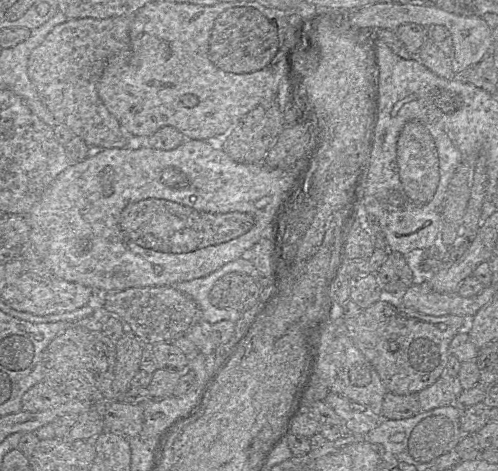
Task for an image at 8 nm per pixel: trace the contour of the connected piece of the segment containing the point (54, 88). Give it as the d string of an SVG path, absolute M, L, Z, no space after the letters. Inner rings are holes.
M132 16L68 19L56 26L28 59L28 75L41 101L58 120L91 148L124 148L131 136L98 95L98 83L109 60L130 47Z

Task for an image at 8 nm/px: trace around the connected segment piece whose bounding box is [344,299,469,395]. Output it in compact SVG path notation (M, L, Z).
M378 300L369 306L366 309L362 309L360 313L354 317L346 318L344 320L346 334L352 340L354 345L363 353L363 355L367 358L370 364L378 373L382 383L384 384L387 391L392 392L398 395L406 395L411 393L418 393L424 388L433 384L443 373L445 366L449 357L449 344L453 337L461 330L463 330L467 326L467 321L469 319L465 319L462 316L458 315L441 315L441 316L432 316L424 313L420 313L414 309L410 309L407 307L396 307L387 300Z

